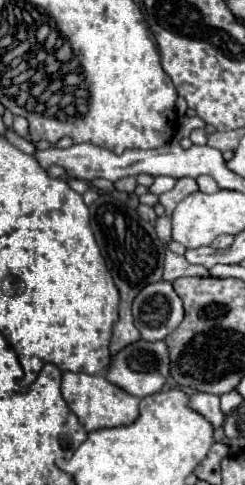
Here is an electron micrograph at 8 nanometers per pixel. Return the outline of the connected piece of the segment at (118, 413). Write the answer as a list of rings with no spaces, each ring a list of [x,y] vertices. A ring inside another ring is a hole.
[[[64,372],[62,374],[62,398],[70,406],[70,410],[78,416],[78,420],[84,424],[88,432],[100,430],[100,428],[114,428],[114,426],[126,426],[132,424],[138,418],[138,404],[140,398],[124,392],[122,388],[114,386],[106,380],[104,374],[90,376],[84,372]]]

